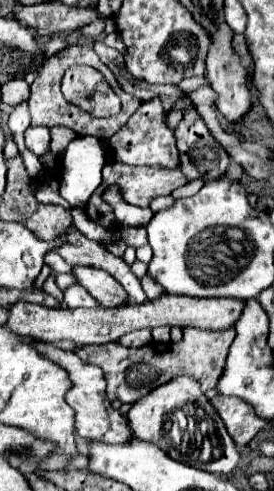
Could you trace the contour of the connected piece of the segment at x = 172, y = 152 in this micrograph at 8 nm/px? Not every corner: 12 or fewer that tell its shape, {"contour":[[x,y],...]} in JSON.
{"contour":[[160,100],[144,102],[110,138],[116,160],[178,166]]}

